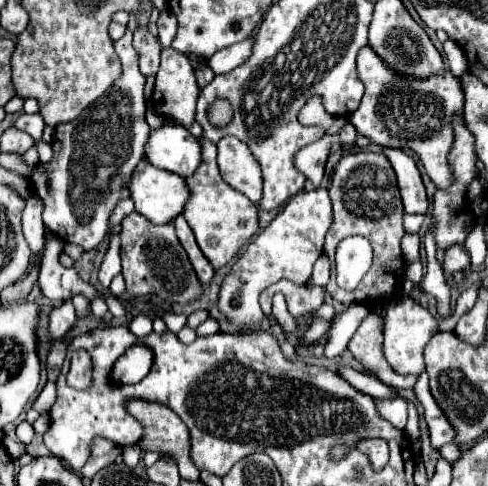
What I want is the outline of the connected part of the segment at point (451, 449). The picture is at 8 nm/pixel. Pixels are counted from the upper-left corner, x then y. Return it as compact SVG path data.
M447 443L447 445L439 447L439 453L441 453L441 457L445 457L451 465L453 465L453 463L459 459L459 455L461 455L461 453L459 453L459 447L457 447L455 443L453 443L453 445Z

